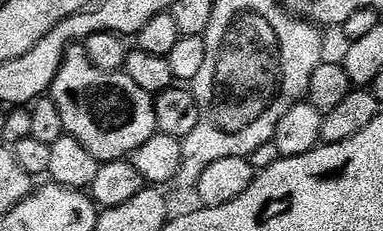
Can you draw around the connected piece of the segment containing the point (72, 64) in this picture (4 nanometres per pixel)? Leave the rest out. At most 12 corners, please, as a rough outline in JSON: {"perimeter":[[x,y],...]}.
{"perimeter":[[69,48],[50,96],[102,163],[158,132],[153,94]]}

